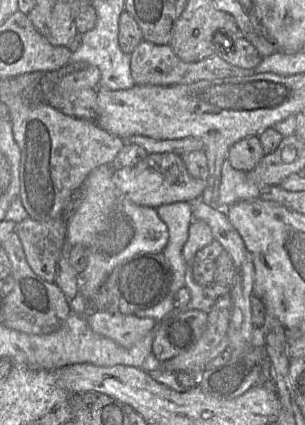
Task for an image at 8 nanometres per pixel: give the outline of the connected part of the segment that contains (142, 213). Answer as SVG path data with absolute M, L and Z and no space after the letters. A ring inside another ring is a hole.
M103 164L93 169L78 189L79 206L67 221L67 243L71 246L83 245L87 250L87 264L79 275L79 292L86 300L97 293L110 272L123 261L140 253L160 253L167 245L169 232L167 225L158 216L156 208L133 203L114 184L112 165ZM155 232L157 238L151 238Z

